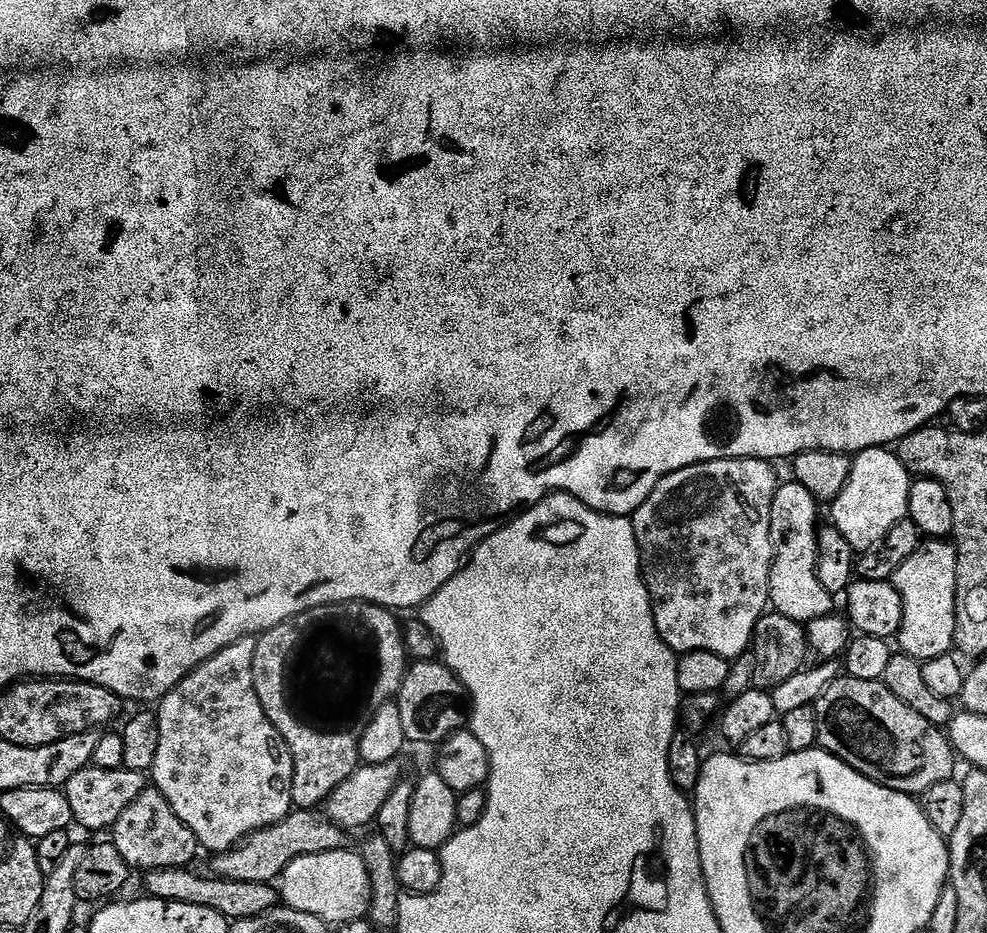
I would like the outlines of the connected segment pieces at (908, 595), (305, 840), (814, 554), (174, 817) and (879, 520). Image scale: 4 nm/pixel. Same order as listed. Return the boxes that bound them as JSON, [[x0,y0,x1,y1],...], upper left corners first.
[[891,538,958,661],[227,810,345,882],[768,482,833,622],[110,786,198,873],[831,447,913,554]]

